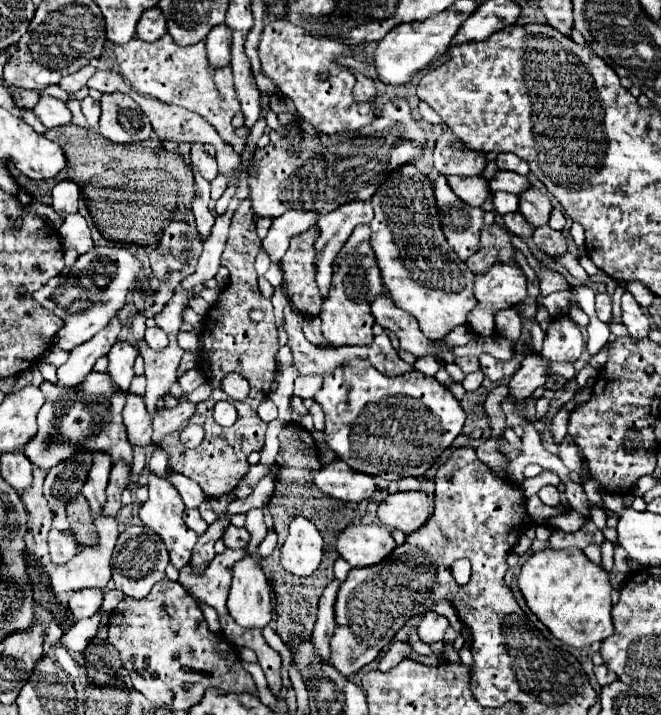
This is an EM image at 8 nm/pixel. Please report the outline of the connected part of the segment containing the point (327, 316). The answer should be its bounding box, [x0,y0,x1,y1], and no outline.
[322,227,382,347]

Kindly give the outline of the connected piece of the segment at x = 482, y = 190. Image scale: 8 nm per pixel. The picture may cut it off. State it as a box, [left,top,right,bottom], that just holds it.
[446,177,490,207]

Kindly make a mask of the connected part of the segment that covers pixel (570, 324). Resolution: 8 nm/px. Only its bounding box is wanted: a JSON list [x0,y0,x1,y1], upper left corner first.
[542,315,584,361]

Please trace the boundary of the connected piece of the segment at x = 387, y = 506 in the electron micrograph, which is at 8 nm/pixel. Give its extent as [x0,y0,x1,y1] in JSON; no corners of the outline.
[378,491,428,535]

